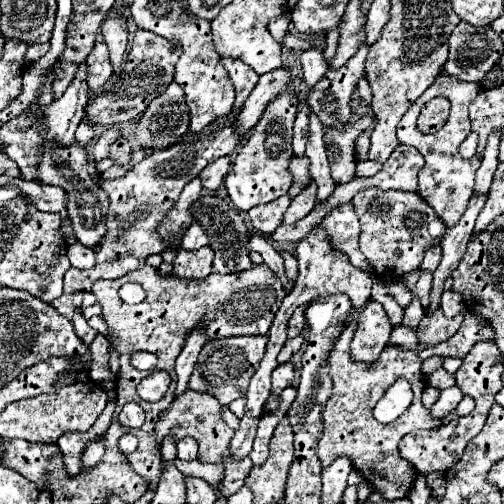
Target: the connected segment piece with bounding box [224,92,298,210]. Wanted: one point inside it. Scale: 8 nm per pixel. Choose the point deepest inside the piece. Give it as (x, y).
(260, 173)

